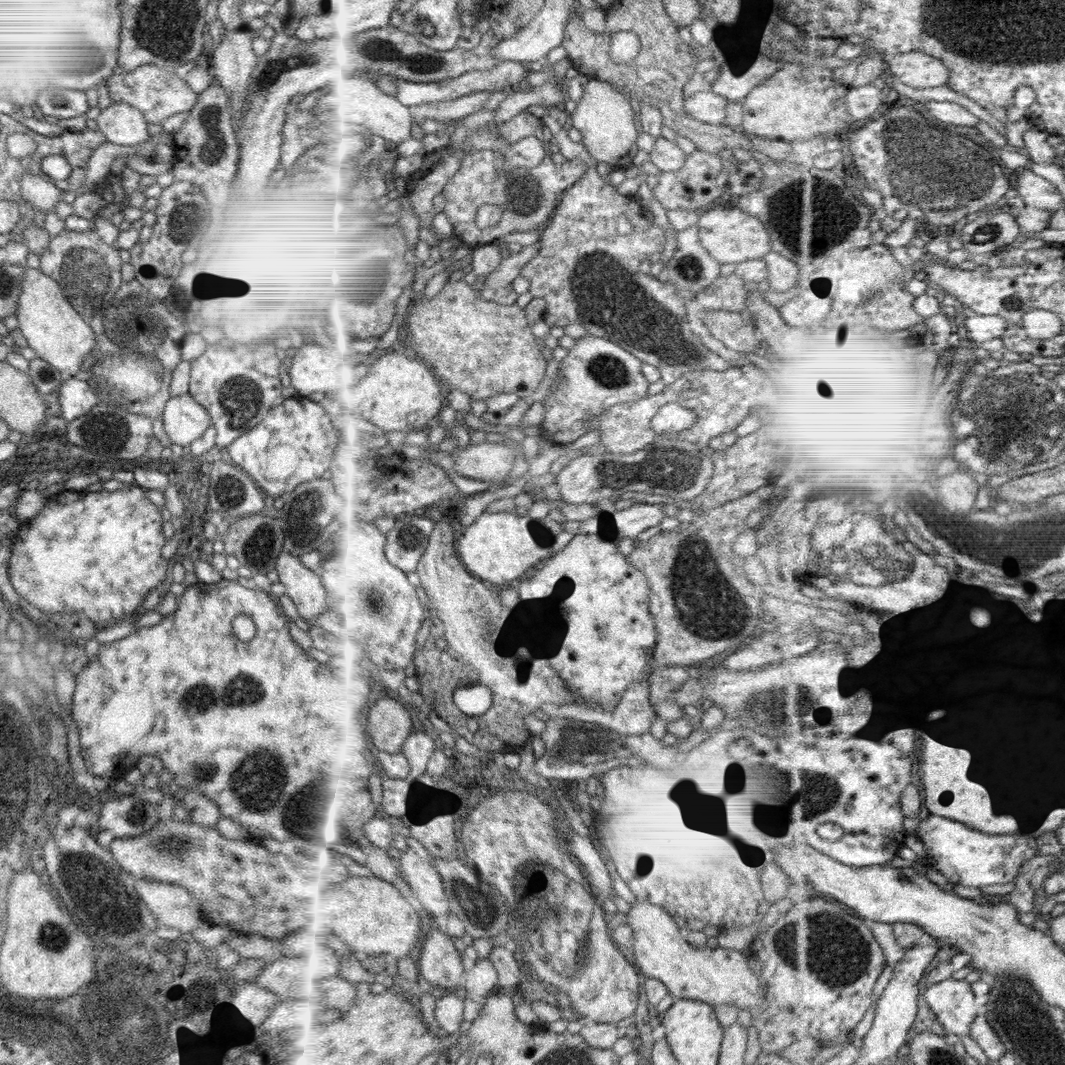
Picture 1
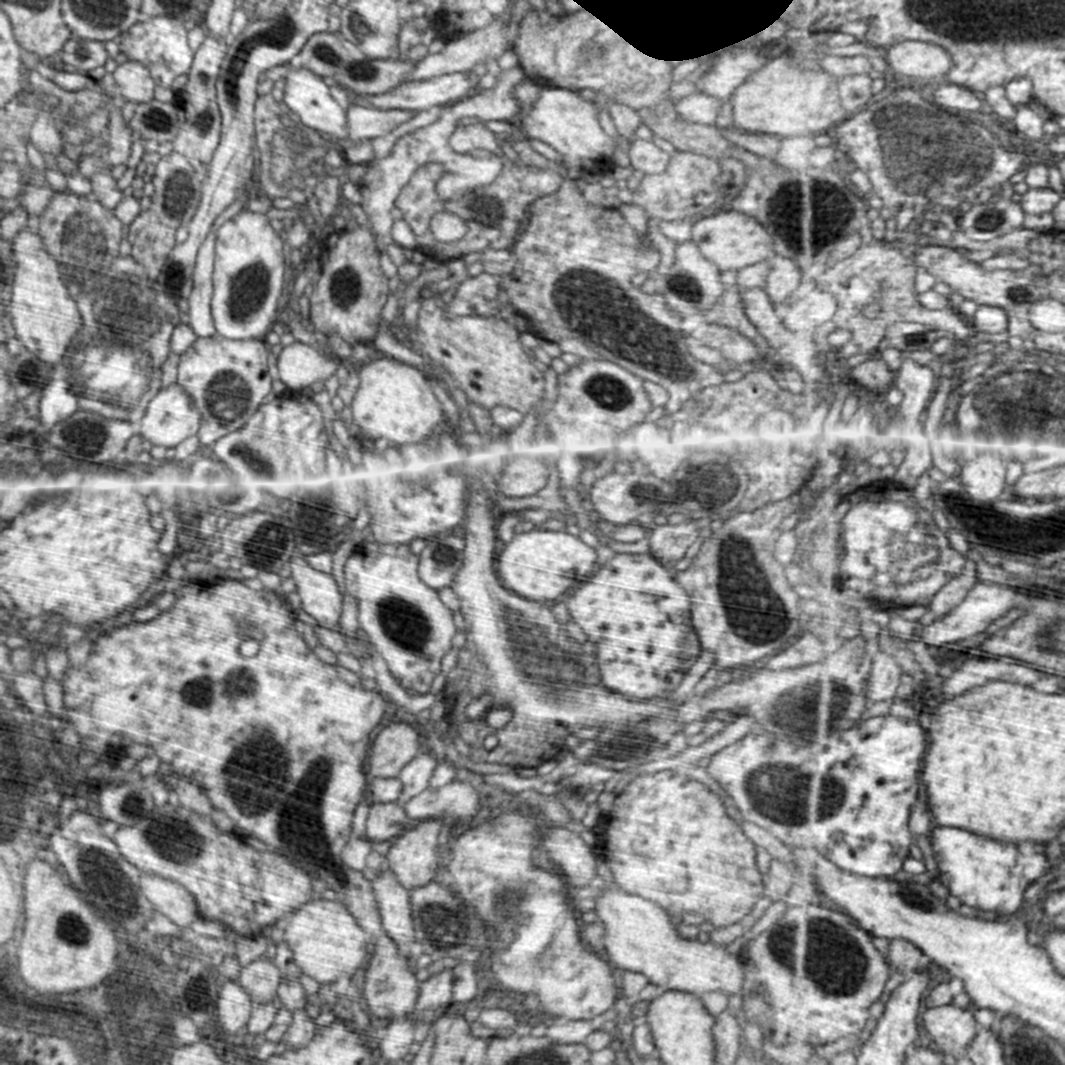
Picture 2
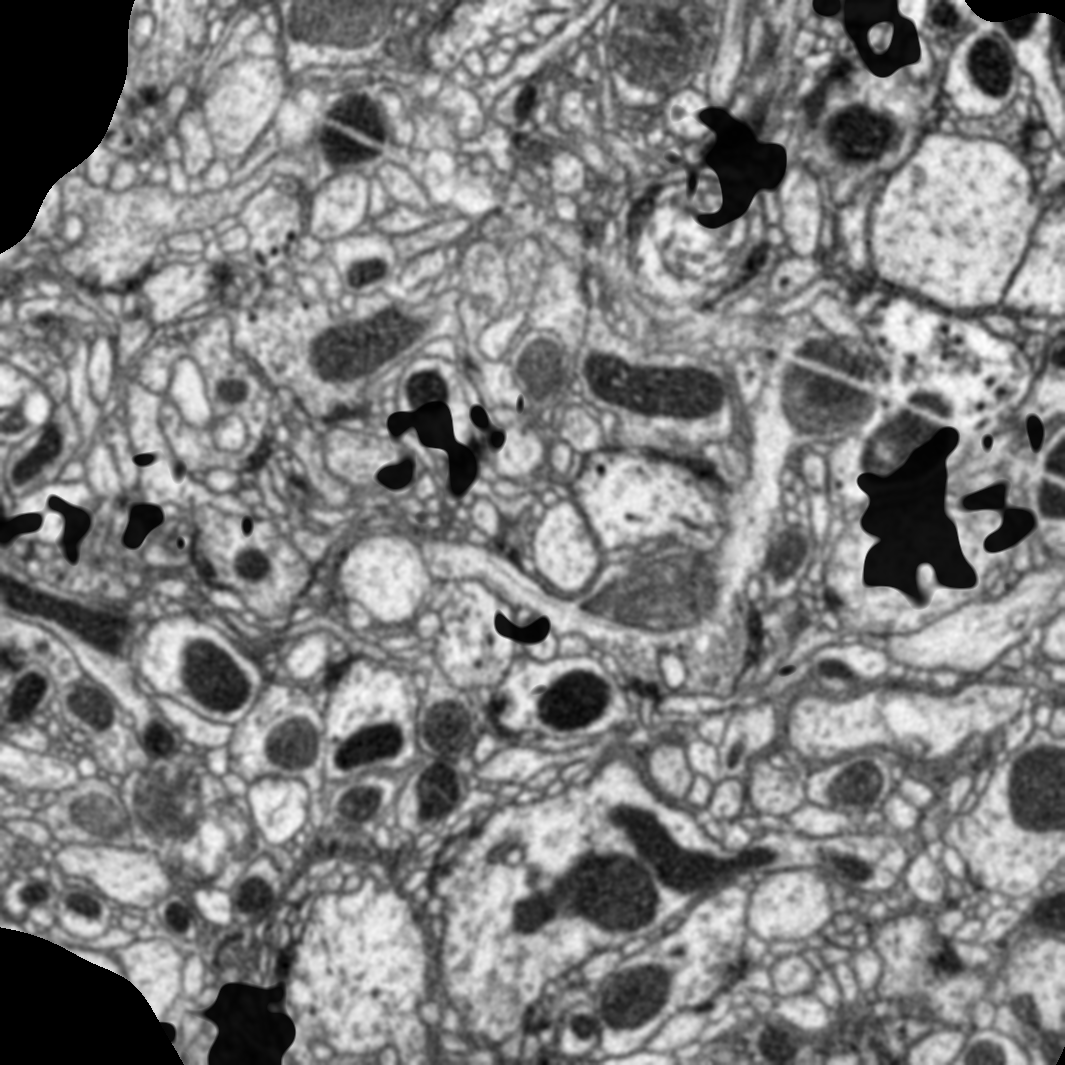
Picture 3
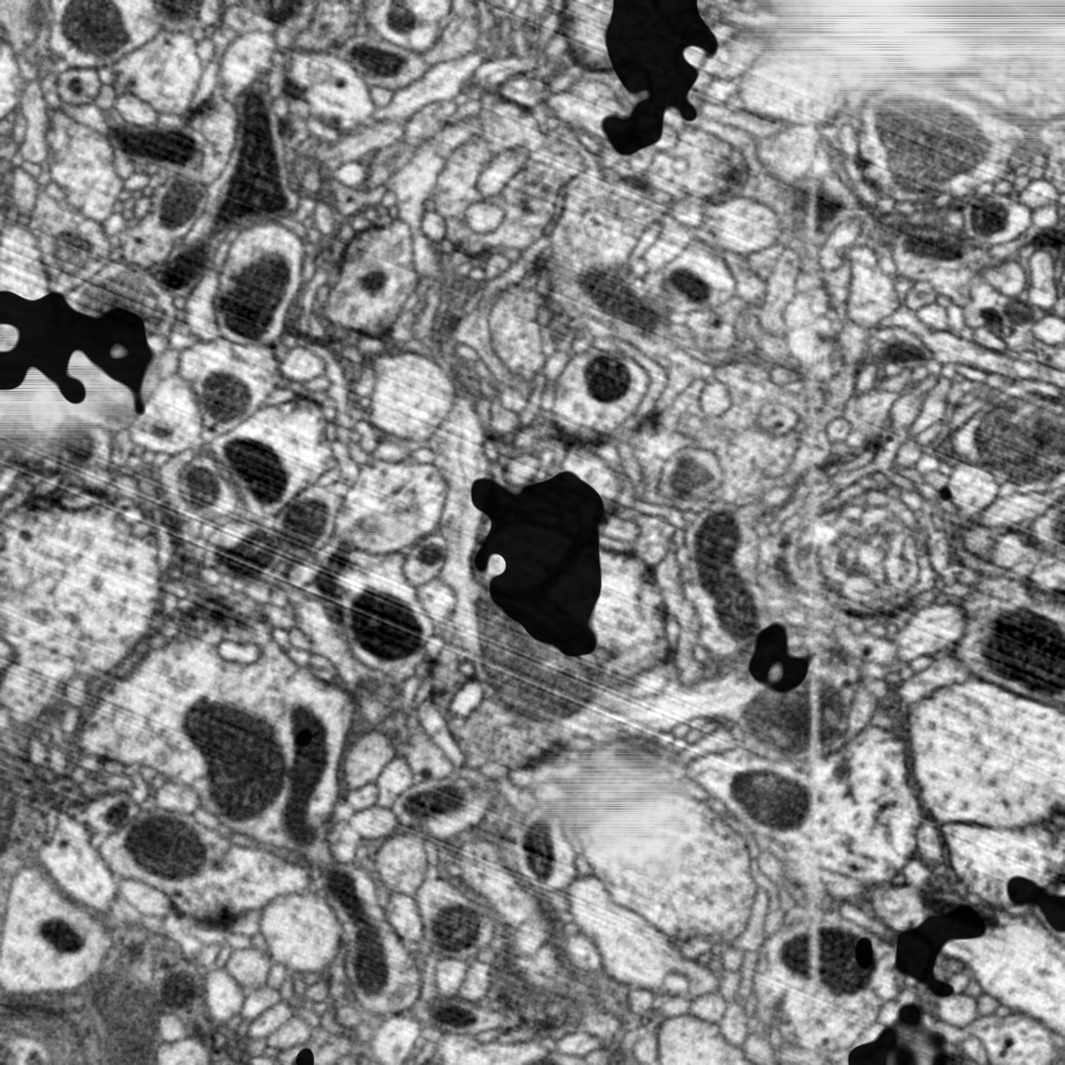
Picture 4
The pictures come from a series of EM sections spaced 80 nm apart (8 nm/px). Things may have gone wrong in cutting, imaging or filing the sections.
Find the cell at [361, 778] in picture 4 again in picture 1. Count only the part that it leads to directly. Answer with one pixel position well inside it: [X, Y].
[390, 723]

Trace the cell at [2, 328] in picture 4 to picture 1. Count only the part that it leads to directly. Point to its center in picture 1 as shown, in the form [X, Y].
[60, 336]

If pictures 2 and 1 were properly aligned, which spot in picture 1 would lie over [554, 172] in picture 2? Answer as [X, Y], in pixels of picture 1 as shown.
[585, 161]

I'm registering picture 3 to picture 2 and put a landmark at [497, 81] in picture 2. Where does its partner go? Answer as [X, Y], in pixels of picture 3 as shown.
[115, 318]

